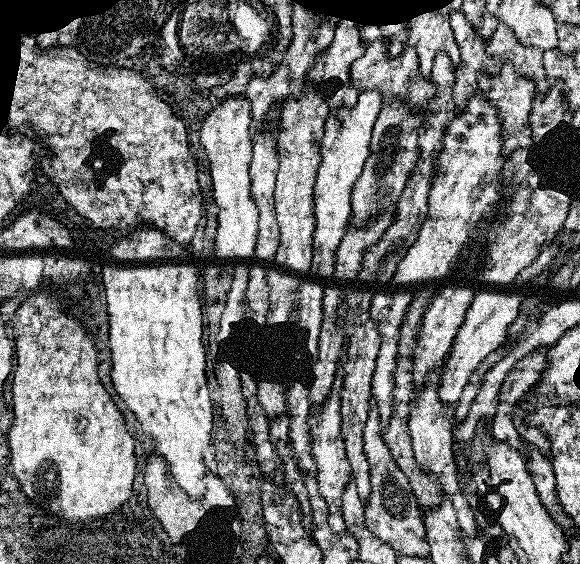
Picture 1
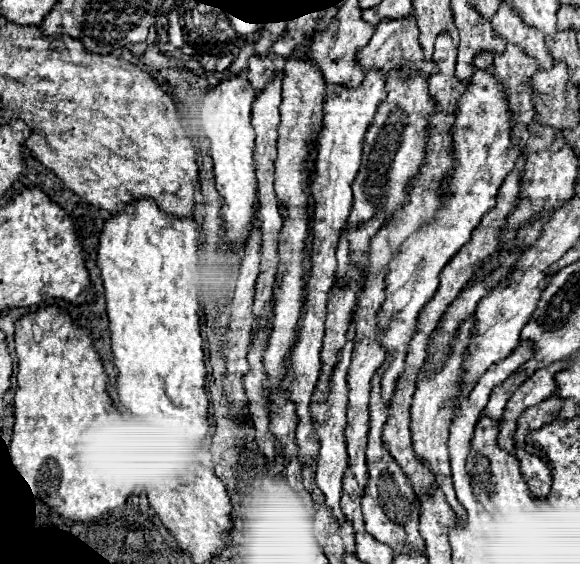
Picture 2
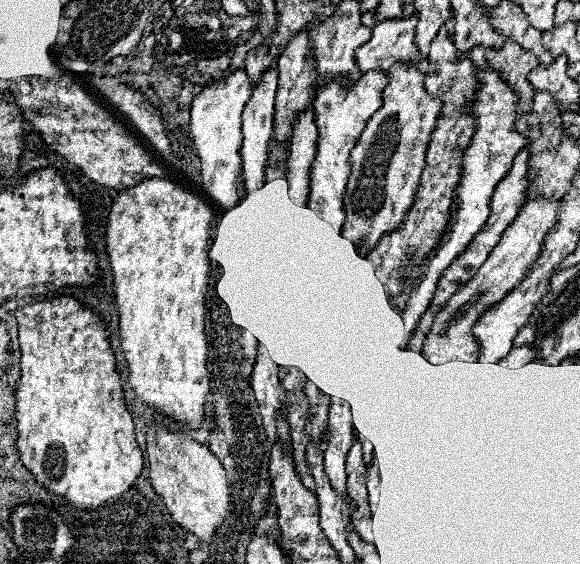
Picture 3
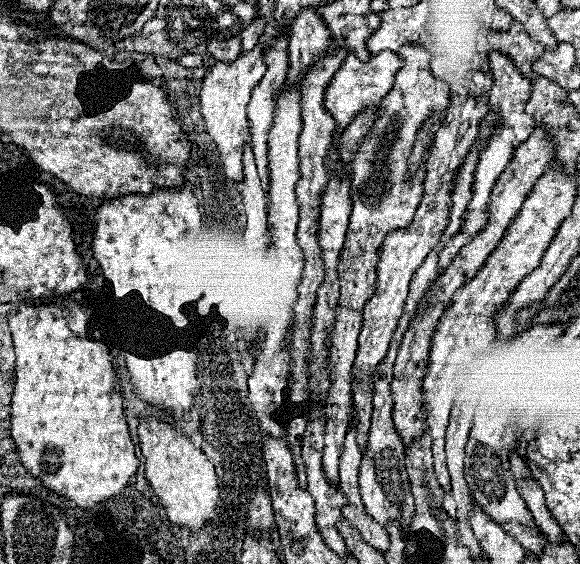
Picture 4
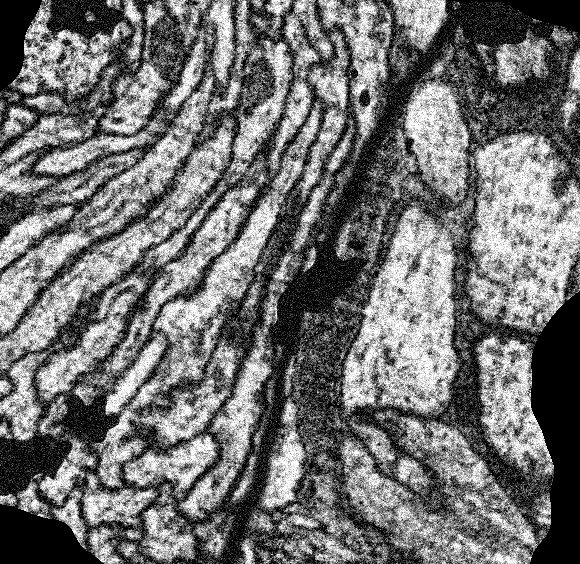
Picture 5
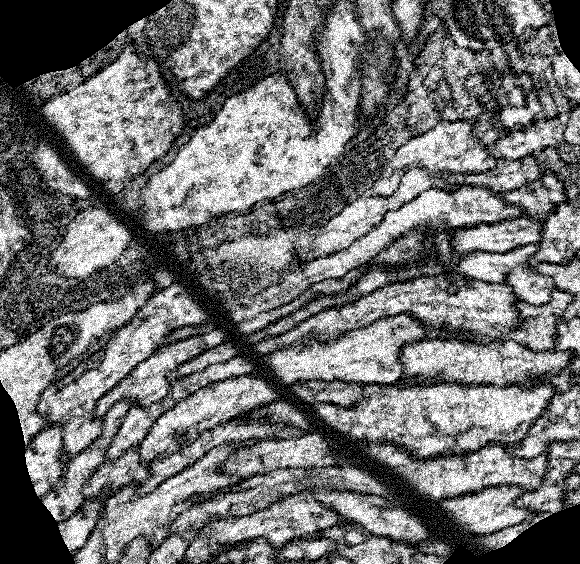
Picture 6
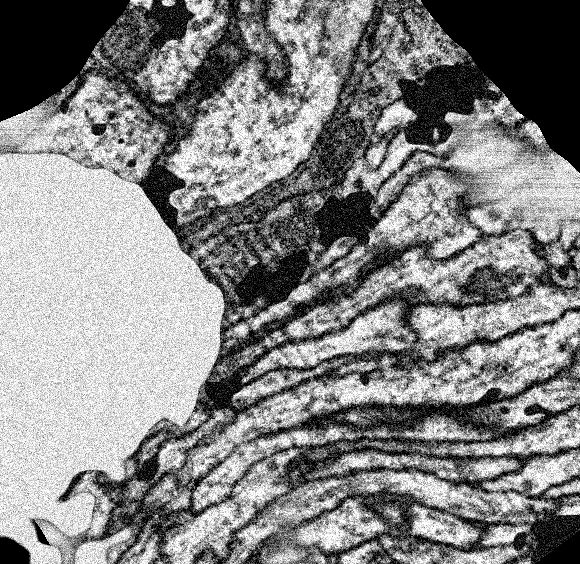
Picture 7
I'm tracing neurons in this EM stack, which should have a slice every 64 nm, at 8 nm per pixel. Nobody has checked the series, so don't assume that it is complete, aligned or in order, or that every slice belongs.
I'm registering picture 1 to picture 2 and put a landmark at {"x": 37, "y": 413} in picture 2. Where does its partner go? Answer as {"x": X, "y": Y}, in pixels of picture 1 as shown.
{"x": 37, "y": 400}

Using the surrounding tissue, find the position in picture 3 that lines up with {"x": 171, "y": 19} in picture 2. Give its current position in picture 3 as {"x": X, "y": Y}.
{"x": 163, "y": 29}

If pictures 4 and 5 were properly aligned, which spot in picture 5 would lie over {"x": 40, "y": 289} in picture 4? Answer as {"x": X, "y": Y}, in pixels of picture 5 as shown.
{"x": 522, "y": 345}

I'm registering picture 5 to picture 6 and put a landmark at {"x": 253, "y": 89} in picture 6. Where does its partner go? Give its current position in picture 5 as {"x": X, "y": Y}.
{"x": 449, "y": 392}

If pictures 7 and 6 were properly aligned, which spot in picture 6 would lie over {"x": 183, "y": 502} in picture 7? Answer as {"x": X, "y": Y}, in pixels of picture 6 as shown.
{"x": 147, "y": 468}

